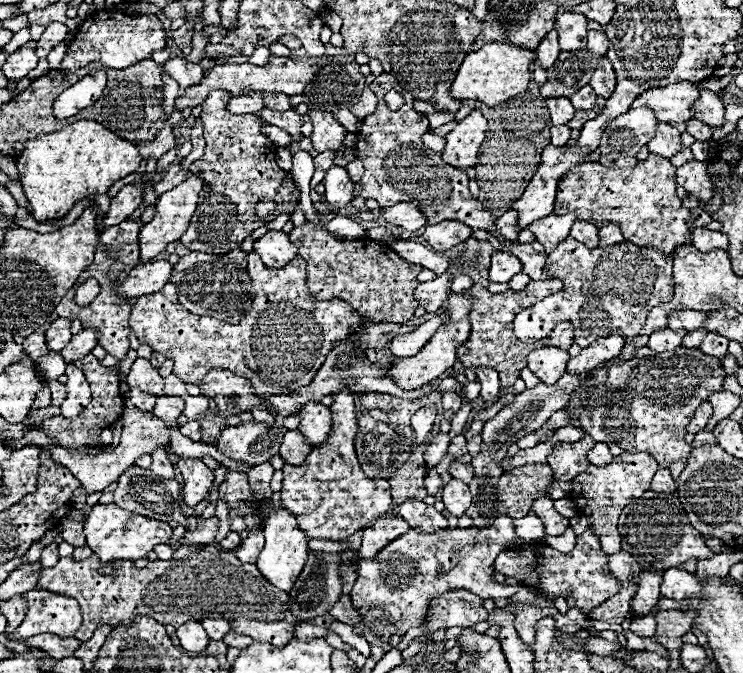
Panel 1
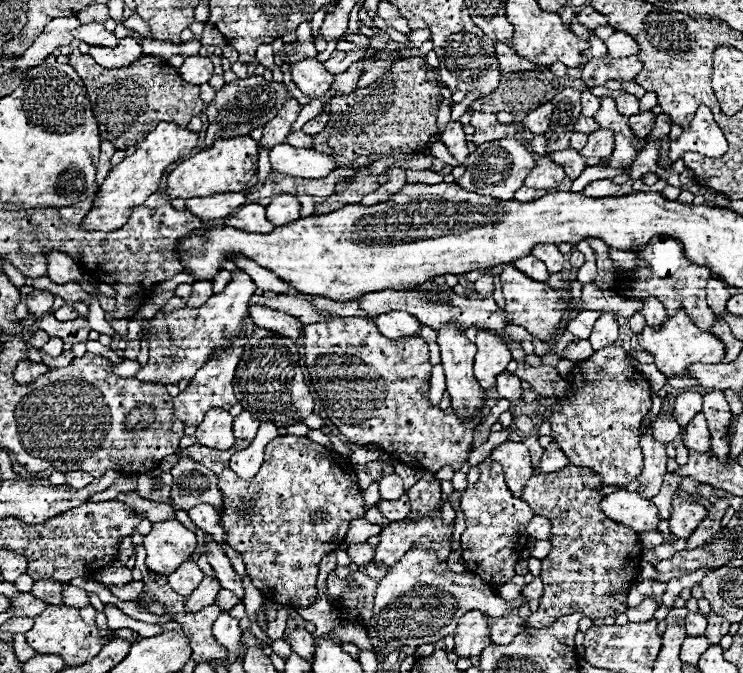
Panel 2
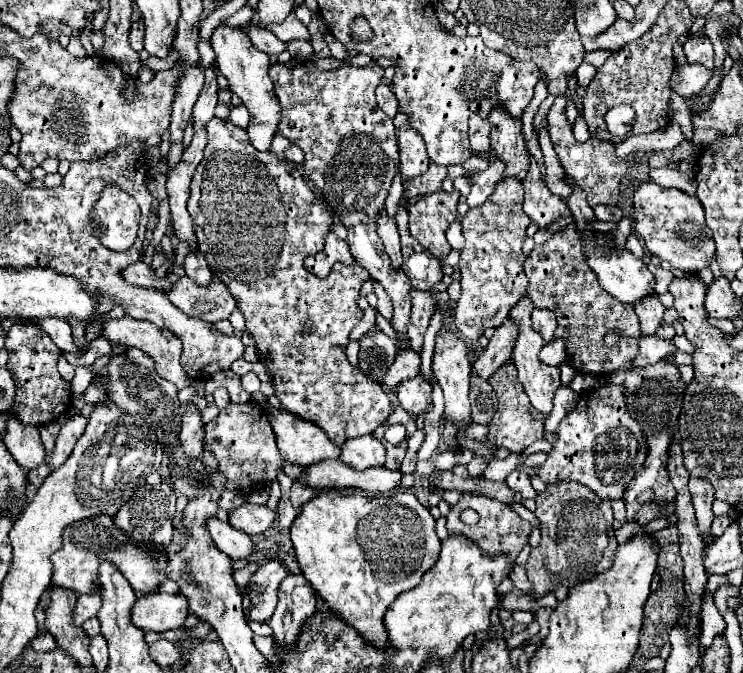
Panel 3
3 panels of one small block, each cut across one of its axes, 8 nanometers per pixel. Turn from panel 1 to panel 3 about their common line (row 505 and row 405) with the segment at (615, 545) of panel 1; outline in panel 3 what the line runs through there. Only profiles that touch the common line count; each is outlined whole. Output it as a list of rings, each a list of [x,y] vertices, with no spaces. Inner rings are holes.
[[[608,384],[582,392],[574,410],[568,412],[556,430],[556,442],[548,452],[542,466],[534,466],[534,472],[546,482],[574,480],[594,490],[602,500],[622,498],[636,472],[644,468],[648,456],[648,442],[642,426],[632,418],[626,404],[626,388],[622,384]]]

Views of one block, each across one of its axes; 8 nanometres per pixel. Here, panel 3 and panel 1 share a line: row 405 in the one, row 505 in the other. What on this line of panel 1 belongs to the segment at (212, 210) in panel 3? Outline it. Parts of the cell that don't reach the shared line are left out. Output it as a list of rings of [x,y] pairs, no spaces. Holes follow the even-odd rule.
[[[340,390],[334,394],[332,410],[332,430],[328,440],[312,450],[304,464],[288,466],[284,464],[284,484],[280,490],[280,500],[286,510],[294,514],[298,526],[310,538],[324,540],[344,540],[360,528],[370,526],[376,518],[390,510],[390,484],[388,480],[368,480],[356,460],[354,436],[358,430],[354,396],[350,390]]]

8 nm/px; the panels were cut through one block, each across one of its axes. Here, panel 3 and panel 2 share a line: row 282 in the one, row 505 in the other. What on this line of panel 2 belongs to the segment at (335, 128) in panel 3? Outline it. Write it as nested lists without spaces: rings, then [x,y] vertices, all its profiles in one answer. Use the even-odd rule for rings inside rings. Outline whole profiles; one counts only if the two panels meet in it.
[[[402,494],[402,498],[392,500],[392,502],[380,500],[380,512],[382,512],[390,522],[404,520],[404,518],[410,514],[410,502],[408,502],[408,496]]]

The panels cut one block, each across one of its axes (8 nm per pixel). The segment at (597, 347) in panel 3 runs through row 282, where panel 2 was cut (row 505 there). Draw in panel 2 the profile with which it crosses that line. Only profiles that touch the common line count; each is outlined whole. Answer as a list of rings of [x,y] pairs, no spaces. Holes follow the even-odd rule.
[[[564,466],[552,474],[532,476],[522,492],[522,500],[530,504],[534,514],[552,518],[552,552],[542,560],[544,594],[540,608],[528,618],[528,626],[544,628],[564,614],[582,612],[588,618],[618,618],[626,612],[626,602],[618,602],[614,592],[628,590],[638,582],[642,564],[642,544],[632,528],[606,518],[600,502],[606,494],[600,492],[604,484],[594,470],[582,466]]]

